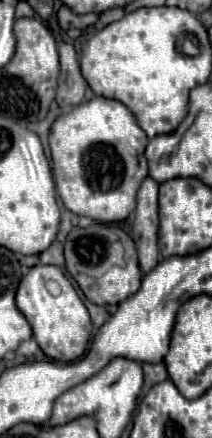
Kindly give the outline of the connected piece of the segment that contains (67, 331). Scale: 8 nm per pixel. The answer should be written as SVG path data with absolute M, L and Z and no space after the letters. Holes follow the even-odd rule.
M34 265L28 271L28 275L22 277L22 281L18 285L16 305L24 313L28 323L32 325L34 339L38 341L40 349L50 359L68 363L68 361L76 361L78 357L84 355L88 341L90 341L90 333L92 333L92 321L90 321L86 305L82 303L82 299L76 293L76 289L72 287L72 283L66 279L66 275L58 267ZM50 281L54 281L60 287L58 293L50 291L50 287L48 287Z

